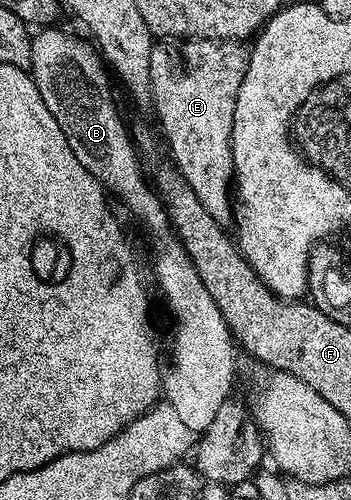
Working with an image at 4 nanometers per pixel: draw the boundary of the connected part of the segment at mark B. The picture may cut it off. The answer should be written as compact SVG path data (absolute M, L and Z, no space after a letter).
M54 25L33 36L32 61L28 68L34 76L34 83L40 89L40 97L44 97L44 105L56 117L56 125L64 129L64 137L68 137L68 145L76 153L76 161L84 165L94 177L102 182L102 186L115 200L119 199L140 222L146 223L146 227L158 238L158 252L154 255L154 279L162 293L163 299L169 311L175 316L174 347L172 349L173 364L170 373L163 378L163 392L165 400L176 409L180 421L189 427L190 431L201 433L215 420L224 401L231 396L234 385L234 371L236 369L236 355L234 347L236 343L230 332L230 327L224 321L219 306L212 299L211 293L205 288L200 279L200 273L196 271L196 265L190 260L190 254L186 252L182 244L178 242L173 230L171 230L170 216L166 214L166 207L158 198L151 180L144 174L144 163L134 146L131 128L126 127L122 120L122 111L114 100L114 91L110 88L111 72L104 62L101 54L96 50L93 42L85 43L66 31L57 31Z

